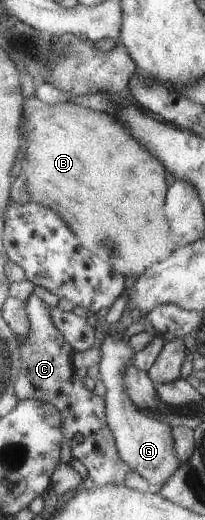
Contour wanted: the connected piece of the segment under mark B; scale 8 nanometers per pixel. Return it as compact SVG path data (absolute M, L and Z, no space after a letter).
M37 96L23 99L23 118L20 124L21 146L20 167L25 174L27 181L27 192L29 201L43 205L45 208L55 211L62 218L62 221L73 231L80 244L89 249L102 261L109 263L114 271L128 276L141 276L147 269L167 258L178 246L171 240L169 232L169 221L165 214L165 199L167 196L168 183L166 183L166 169L147 149L144 149L139 142L128 133L128 130L114 116L106 112L91 110L90 108L72 103L47 104Z

